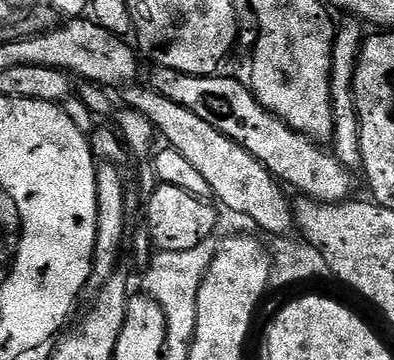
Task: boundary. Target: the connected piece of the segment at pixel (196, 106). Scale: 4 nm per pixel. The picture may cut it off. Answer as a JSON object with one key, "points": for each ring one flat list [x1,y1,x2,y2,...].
{"points":[[155,68,152,73,149,81,152,89,169,98,169,102,185,106,185,110,197,114,197,118,209,122,213,130,237,142,245,151,253,154,253,158,257,158,257,162,261,162,261,166,265,166,265,170,276,180,288,189,296,188,300,197,316,200,319,204,338,204,352,195,352,173,343,168,330,151,322,152,319,149,322,147,316,141,307,139,300,132,294,132,283,120,264,111,244,81,242,84,224,74,190,76,168,68]]}

